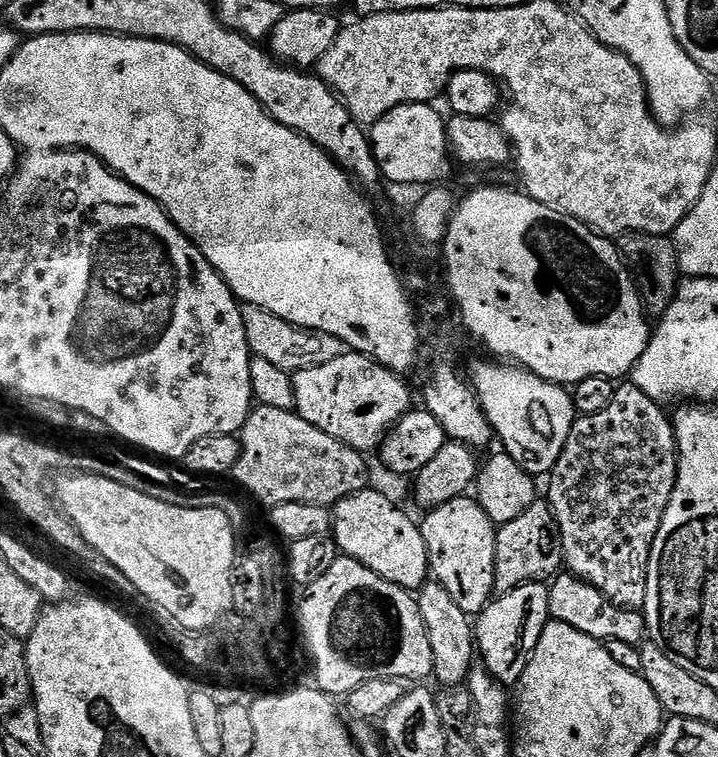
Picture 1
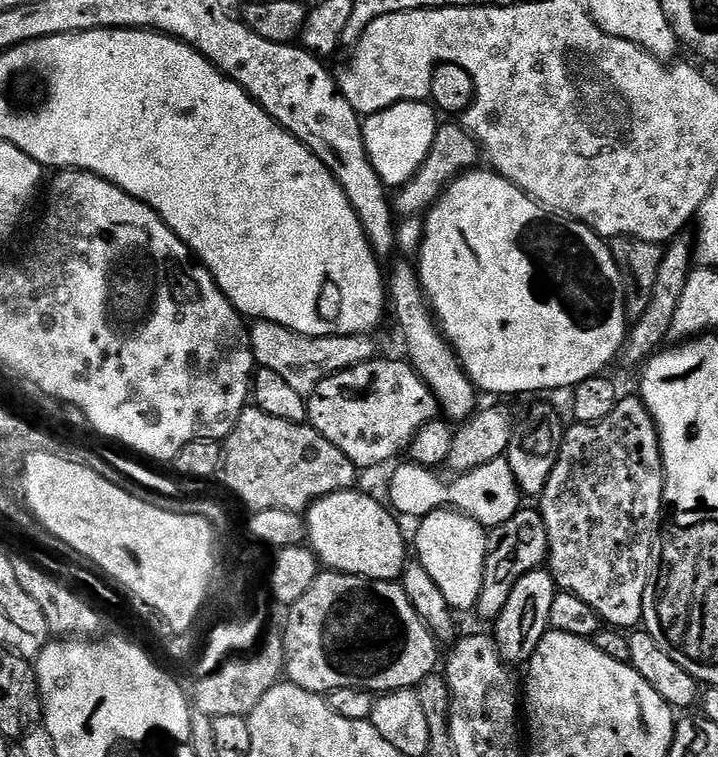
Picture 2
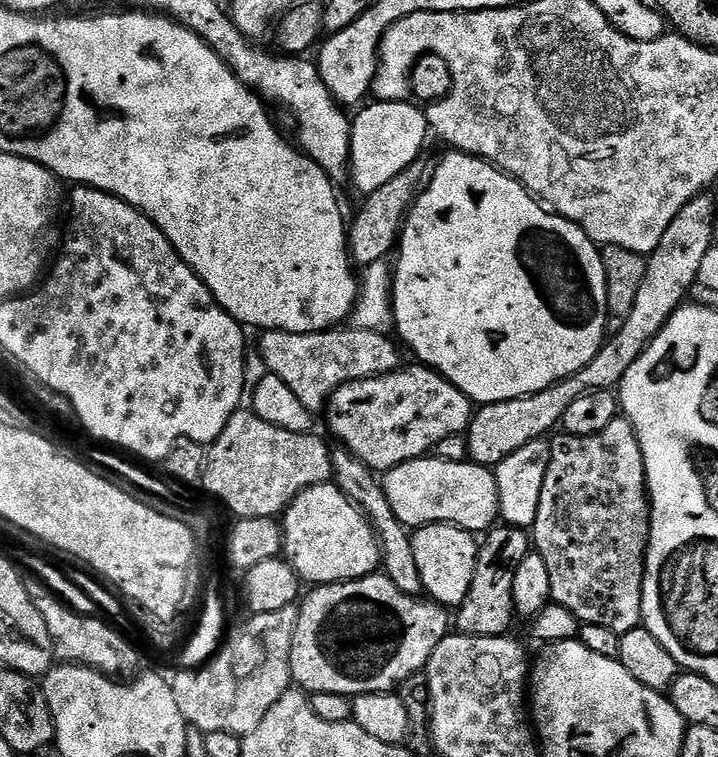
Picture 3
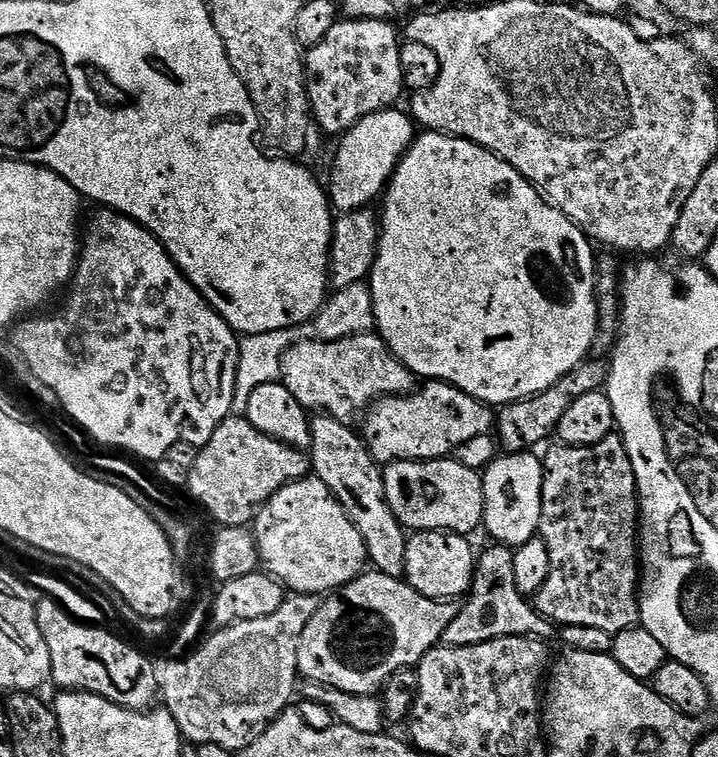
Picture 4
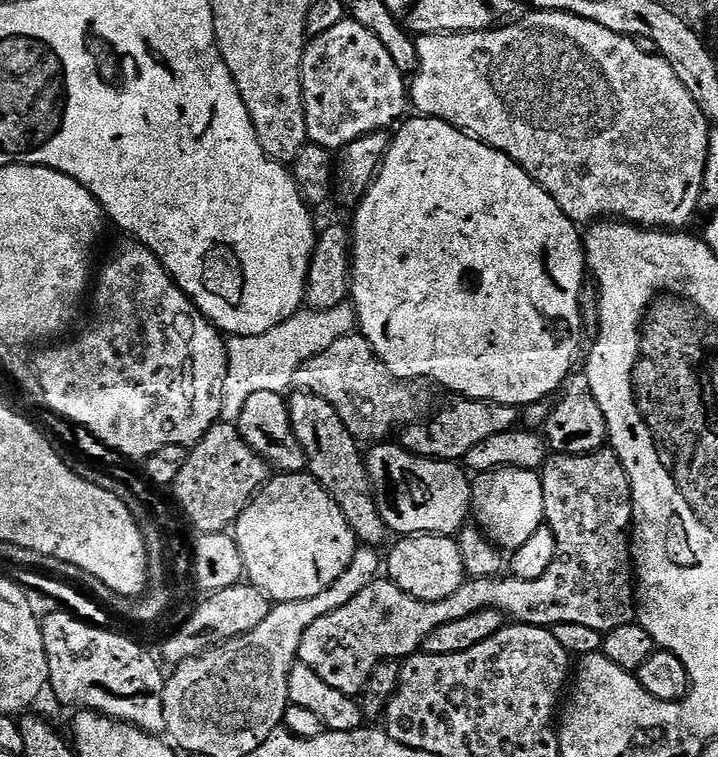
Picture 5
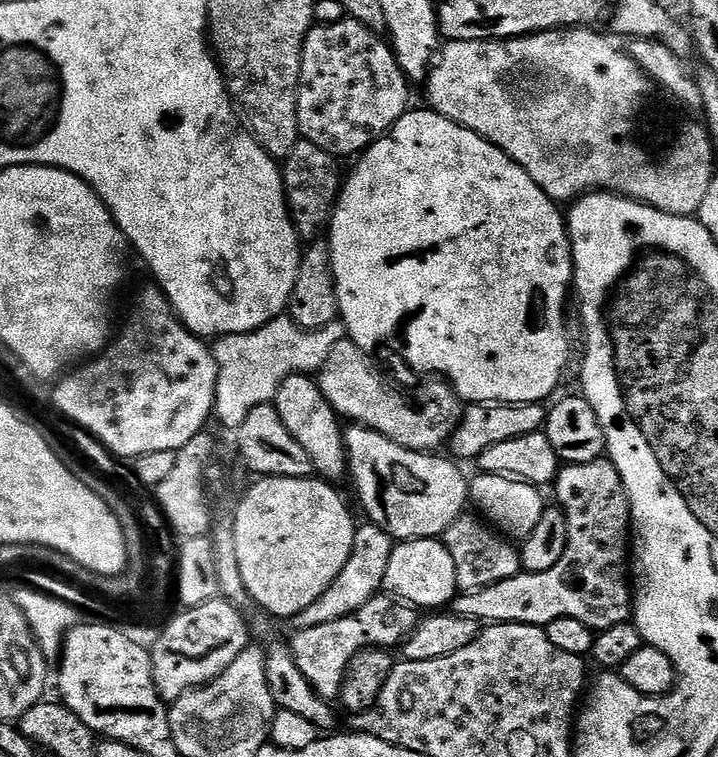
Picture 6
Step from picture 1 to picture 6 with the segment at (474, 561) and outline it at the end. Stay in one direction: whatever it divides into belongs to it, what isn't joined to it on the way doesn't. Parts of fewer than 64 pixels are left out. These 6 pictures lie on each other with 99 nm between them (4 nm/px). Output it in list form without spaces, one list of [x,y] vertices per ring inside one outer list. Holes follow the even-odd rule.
[[[443,539],[405,540],[397,543],[390,554],[390,566],[386,566],[384,588],[395,599],[412,605],[417,610],[440,610],[440,607],[451,605],[458,595],[456,575],[454,574],[454,558],[450,558],[450,550],[446,550]]]

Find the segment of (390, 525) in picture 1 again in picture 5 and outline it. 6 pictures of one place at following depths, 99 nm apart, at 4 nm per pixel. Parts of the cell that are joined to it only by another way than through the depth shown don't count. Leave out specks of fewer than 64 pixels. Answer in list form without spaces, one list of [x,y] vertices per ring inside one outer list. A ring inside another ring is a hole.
[[[304,472],[273,475],[236,519],[234,535],[238,550],[242,550],[247,583],[265,592],[269,600],[278,604],[302,602],[302,598],[322,594],[322,590],[342,578],[358,547],[354,530],[350,530],[350,522],[346,522],[346,514],[342,514],[338,502],[334,502],[314,477]]]

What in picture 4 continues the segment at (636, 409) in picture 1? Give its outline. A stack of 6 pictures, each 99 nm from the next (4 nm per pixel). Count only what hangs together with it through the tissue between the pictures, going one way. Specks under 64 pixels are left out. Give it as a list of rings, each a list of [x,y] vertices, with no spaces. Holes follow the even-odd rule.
[[[613,434],[594,446],[553,444],[542,456],[544,481],[540,519],[540,532],[547,534],[550,574],[534,593],[534,607],[556,626],[595,626],[597,630],[613,634],[637,627],[642,620],[638,595],[642,575],[638,555],[640,497],[636,495],[636,475],[624,437]]]

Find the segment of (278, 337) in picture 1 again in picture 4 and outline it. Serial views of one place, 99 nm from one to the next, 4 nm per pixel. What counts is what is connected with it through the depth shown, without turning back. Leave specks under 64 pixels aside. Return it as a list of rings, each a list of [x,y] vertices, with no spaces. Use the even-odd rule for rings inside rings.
[[[378,334],[344,337],[338,341],[302,339],[288,348],[281,358],[280,380],[312,414],[327,414],[338,422],[355,425],[362,414],[384,396],[406,396],[417,387],[418,377],[388,349],[388,344]]]

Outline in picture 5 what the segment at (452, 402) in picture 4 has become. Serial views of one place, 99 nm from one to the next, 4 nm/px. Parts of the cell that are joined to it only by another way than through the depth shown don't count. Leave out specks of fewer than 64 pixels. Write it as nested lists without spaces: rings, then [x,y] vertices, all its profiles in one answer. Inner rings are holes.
[[[456,398],[453,401],[453,404],[446,405],[440,413],[437,411],[431,418],[418,424],[407,425],[399,433],[399,436],[401,435],[400,440],[398,439],[399,447],[405,452],[412,453],[413,456],[426,456],[430,460],[460,462],[463,461],[465,454],[474,450],[474,446],[478,446],[478,442],[486,442],[486,438],[491,438],[494,434],[510,432],[517,427],[518,412],[511,404],[490,404],[486,400],[465,400],[463,398]]]

